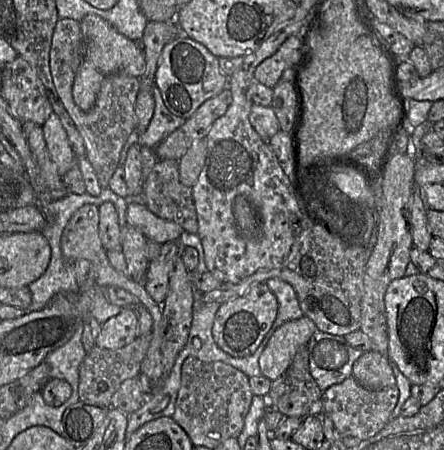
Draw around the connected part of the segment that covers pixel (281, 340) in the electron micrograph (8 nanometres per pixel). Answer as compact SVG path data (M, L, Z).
M306 316L280 326L259 357L261 375L276 380L290 365L300 347L305 347L315 332L315 323Z

